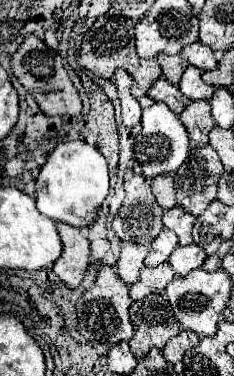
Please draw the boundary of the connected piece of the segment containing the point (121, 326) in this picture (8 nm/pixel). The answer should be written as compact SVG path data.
M99 268L95 284L79 298L75 306L77 316L79 316L77 330L93 330L95 338L109 346L115 346L117 342L129 342L133 336L133 326L129 320L129 306L131 306L131 298L129 298L127 284L119 280L113 268Z

